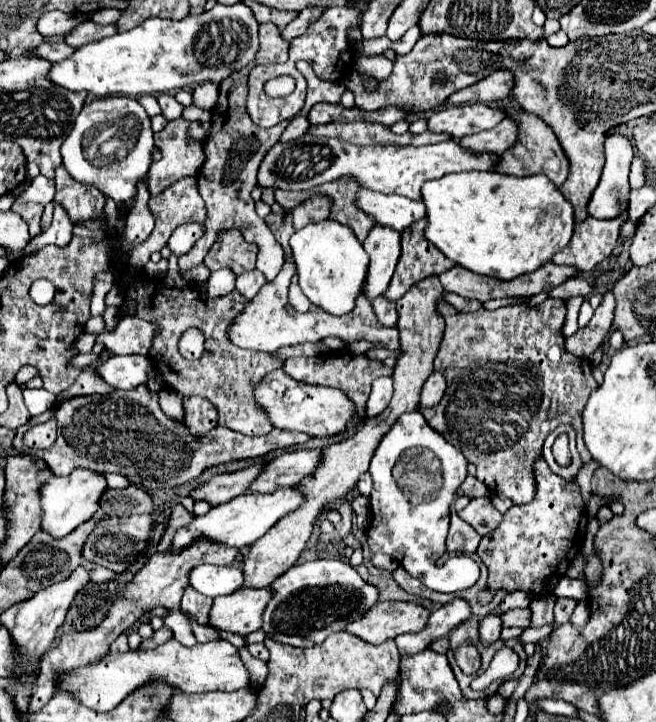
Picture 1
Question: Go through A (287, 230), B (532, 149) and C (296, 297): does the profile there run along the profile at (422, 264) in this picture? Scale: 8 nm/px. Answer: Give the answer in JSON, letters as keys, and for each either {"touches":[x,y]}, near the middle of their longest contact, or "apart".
{"A":"apart","B":"apart","C":"apart"}

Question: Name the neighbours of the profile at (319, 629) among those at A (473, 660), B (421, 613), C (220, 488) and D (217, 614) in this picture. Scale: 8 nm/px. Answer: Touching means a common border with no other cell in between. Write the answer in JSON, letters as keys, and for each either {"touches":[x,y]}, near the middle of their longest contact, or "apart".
{"A":"apart","B":{"touches":[359,617]},"C":"apart","D":{"touches":[265,606]}}

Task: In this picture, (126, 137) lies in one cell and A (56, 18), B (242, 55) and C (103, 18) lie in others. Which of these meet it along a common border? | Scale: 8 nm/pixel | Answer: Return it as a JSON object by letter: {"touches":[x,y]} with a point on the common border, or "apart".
{"A":"apart","B":{"touches":[117,95]},"C":"apart"}

